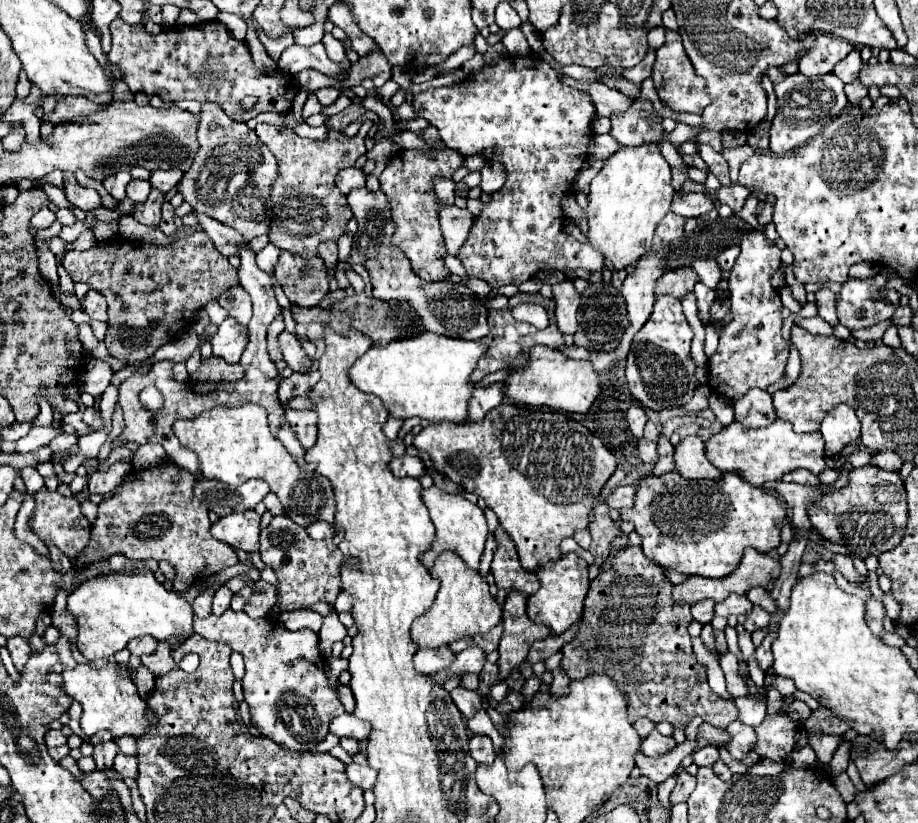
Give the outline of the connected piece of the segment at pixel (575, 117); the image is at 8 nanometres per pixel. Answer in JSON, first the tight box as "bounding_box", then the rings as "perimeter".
{"bounding_box":[412,56,604,290],"perimeter":[[[538,56],[524,58],[504,58],[498,64],[484,66],[480,72],[468,76],[460,84],[446,88],[428,88],[414,96],[412,102],[418,116],[426,118],[440,134],[442,142],[462,154],[482,154],[486,160],[500,162],[506,168],[506,184],[490,194],[490,202],[484,204],[480,216],[458,252],[468,276],[488,282],[494,290],[504,284],[516,284],[530,280],[542,270],[570,272],[586,268],[590,272],[602,272],[604,256],[592,248],[592,244],[582,244],[564,230],[564,210],[562,198],[574,188],[580,168],[586,164],[586,150],[592,140],[590,120],[596,110],[590,96],[582,96],[576,88],[566,86],[552,66]]]}

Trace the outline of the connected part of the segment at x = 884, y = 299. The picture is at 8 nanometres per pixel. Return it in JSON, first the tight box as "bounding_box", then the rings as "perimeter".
{"bounding_box":[838,278,900,330],"perimeter":[[[850,278],[838,294],[838,320],[848,330],[870,328],[892,318],[898,308],[898,300],[900,294],[896,290],[878,288],[870,280]]]}

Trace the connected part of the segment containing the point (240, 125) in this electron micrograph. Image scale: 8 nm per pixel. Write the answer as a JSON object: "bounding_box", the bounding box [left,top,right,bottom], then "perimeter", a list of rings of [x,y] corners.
{"bounding_box":[178,102,278,240],"perimeter":[[[204,102],[198,126],[198,154],[178,184],[184,200],[226,226],[236,228],[244,240],[268,234],[272,220],[272,184],[278,176],[278,162],[266,144],[260,144],[254,130],[244,122],[230,120],[218,104]]]}

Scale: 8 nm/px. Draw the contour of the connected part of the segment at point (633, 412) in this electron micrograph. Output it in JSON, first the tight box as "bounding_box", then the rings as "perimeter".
{"bounding_box":[626,406,648,438],"perimeter":[[[630,406],[630,410],[626,412],[626,420],[628,420],[628,428],[632,430],[632,434],[634,434],[636,438],[642,438],[644,426],[646,426],[646,422],[648,422],[644,410],[638,408],[638,406]]]}

